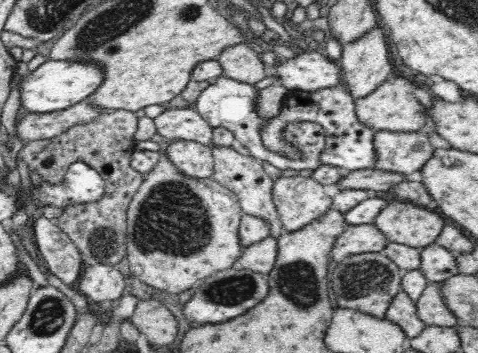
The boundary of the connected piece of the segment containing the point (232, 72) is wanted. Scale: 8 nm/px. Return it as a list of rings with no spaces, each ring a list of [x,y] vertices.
[[[247,44],[235,45],[222,51],[218,61],[224,68],[224,76],[255,86],[267,77],[269,70],[260,58],[260,48]]]

